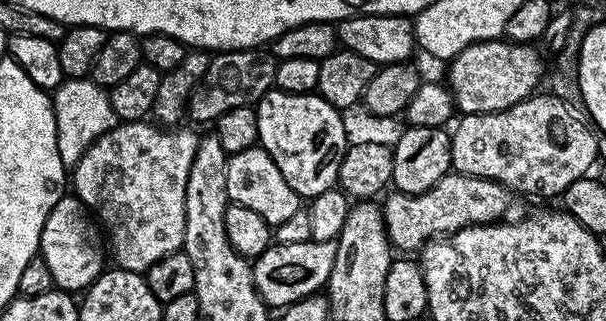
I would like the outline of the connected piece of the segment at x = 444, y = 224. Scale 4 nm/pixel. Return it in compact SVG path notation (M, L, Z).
M456 173L444 175L431 185L431 189L418 195L408 195L399 190L392 194L384 196L385 231L389 234L390 244L401 253L417 253L426 243L438 237L451 236L459 229L476 227L478 223L500 220L508 216L505 214L512 209L515 200L514 192L502 183Z

